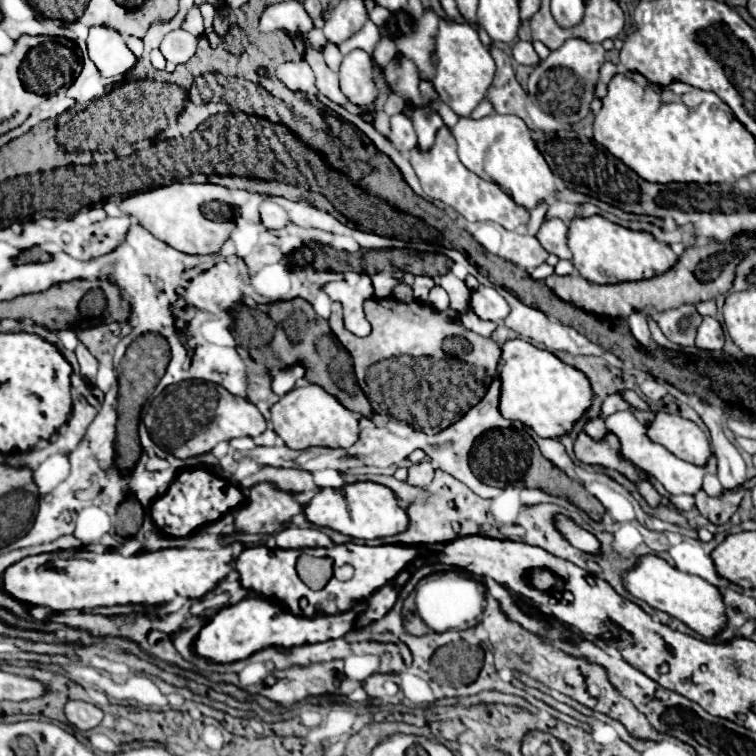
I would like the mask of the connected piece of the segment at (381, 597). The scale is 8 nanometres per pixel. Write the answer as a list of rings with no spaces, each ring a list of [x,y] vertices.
[[[393,584],[377,590],[367,602],[361,600],[357,602],[351,610],[341,612],[341,614],[323,614],[315,618],[307,616],[295,616],[291,612],[283,612],[285,608],[275,602],[267,600],[263,596],[249,596],[237,604],[225,606],[219,610],[199,632],[199,638],[195,640],[195,652],[213,660],[213,662],[237,662],[245,660],[251,654],[277,646],[277,648],[293,648],[293,646],[303,646],[303,644],[317,644],[317,642],[327,642],[345,636],[351,630],[369,626],[371,622],[383,618],[395,604],[395,588]]]

